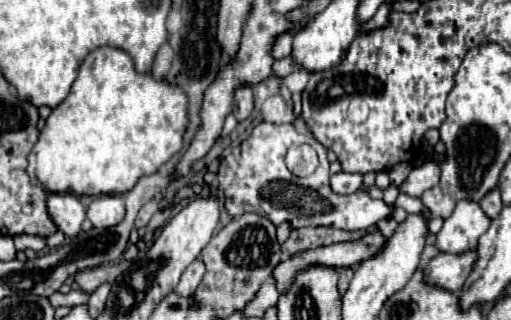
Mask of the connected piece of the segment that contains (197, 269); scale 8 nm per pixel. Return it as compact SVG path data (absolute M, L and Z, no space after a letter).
M195 259L185 269L185 273L181 275L181 281L175 287L175 293L181 295L181 297L193 297L195 291L197 291L197 287L199 287L199 283L201 283L201 279L203 279L203 275L205 275L205 265L203 265L201 259Z

